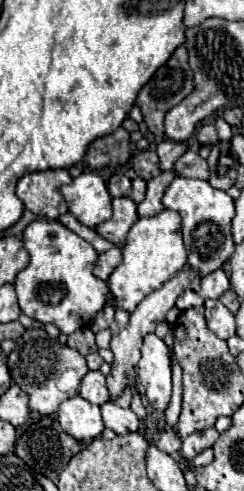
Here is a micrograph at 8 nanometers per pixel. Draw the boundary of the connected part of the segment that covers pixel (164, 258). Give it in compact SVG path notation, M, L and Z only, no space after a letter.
M162 210L152 218L140 218L128 232L122 248L122 264L110 274L108 288L114 298L114 306L132 312L150 292L158 290L164 282L176 276L186 264L186 248L182 242L178 212Z

